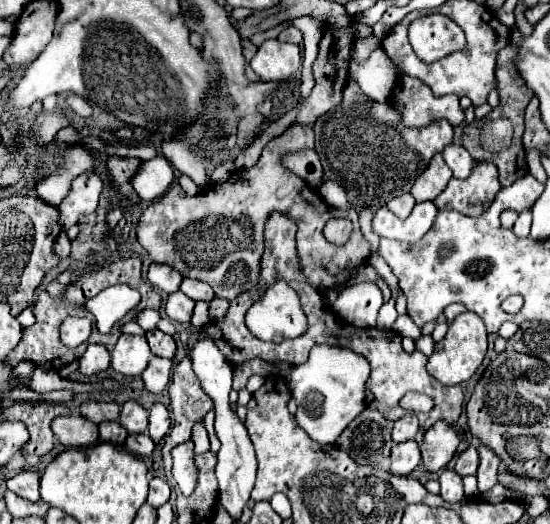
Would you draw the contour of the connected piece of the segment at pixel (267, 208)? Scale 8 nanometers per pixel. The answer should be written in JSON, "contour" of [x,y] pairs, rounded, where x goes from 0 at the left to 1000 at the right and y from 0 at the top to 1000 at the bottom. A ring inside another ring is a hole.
{"contour":[[[527,240],[513,260],[498,263],[476,290],[473,305],[451,324],[429,324],[418,344],[400,355],[342,374],[327,351],[313,355],[298,374],[280,382],[262,405],[247,435],[251,462],[269,477],[276,496],[309,504],[331,527],[378,538],[396,569],[425,573],[433,561],[451,557],[469,538],[469,504],[476,489],[476,427],[498,401],[531,412],[542,427],[538,469],[549,496],[549,519],[556,519],[567,546],[589,542],[593,550],[625,542],[636,511],[651,511],[673,489],[673,466],[658,450],[647,401],[600,397],[578,366],[571,366],[545,336],[513,317],[513,298],[542,286],[571,282],[571,252],[564,240]],[[629,412],[644,427],[644,450],[625,469],[596,466],[585,450],[585,431],[607,416]]]}

